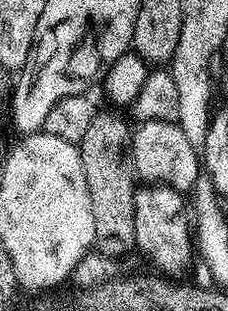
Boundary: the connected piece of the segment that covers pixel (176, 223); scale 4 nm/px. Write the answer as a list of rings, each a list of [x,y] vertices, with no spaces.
[[[143,184],[136,187],[134,194],[134,212],[133,212],[133,226],[134,226],[134,240],[135,247],[139,252],[143,252],[155,266],[156,271],[159,271],[162,275],[170,278],[179,278],[191,264],[191,258],[195,256],[195,246],[193,243],[193,234],[191,226],[187,217],[181,214],[183,206],[186,207],[183,200],[184,195],[175,189],[171,189],[165,185]]]

